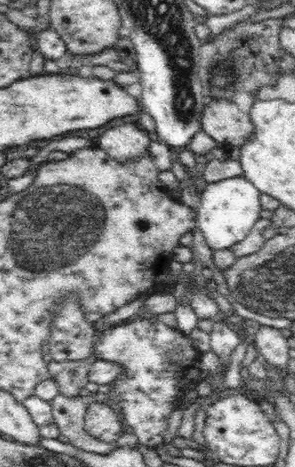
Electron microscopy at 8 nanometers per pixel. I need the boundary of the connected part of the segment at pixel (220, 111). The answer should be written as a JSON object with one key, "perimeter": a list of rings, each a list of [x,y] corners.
{"perimeter":[[[224,99],[207,100],[201,125],[201,131],[226,148],[245,145],[255,131],[250,115]]]}

